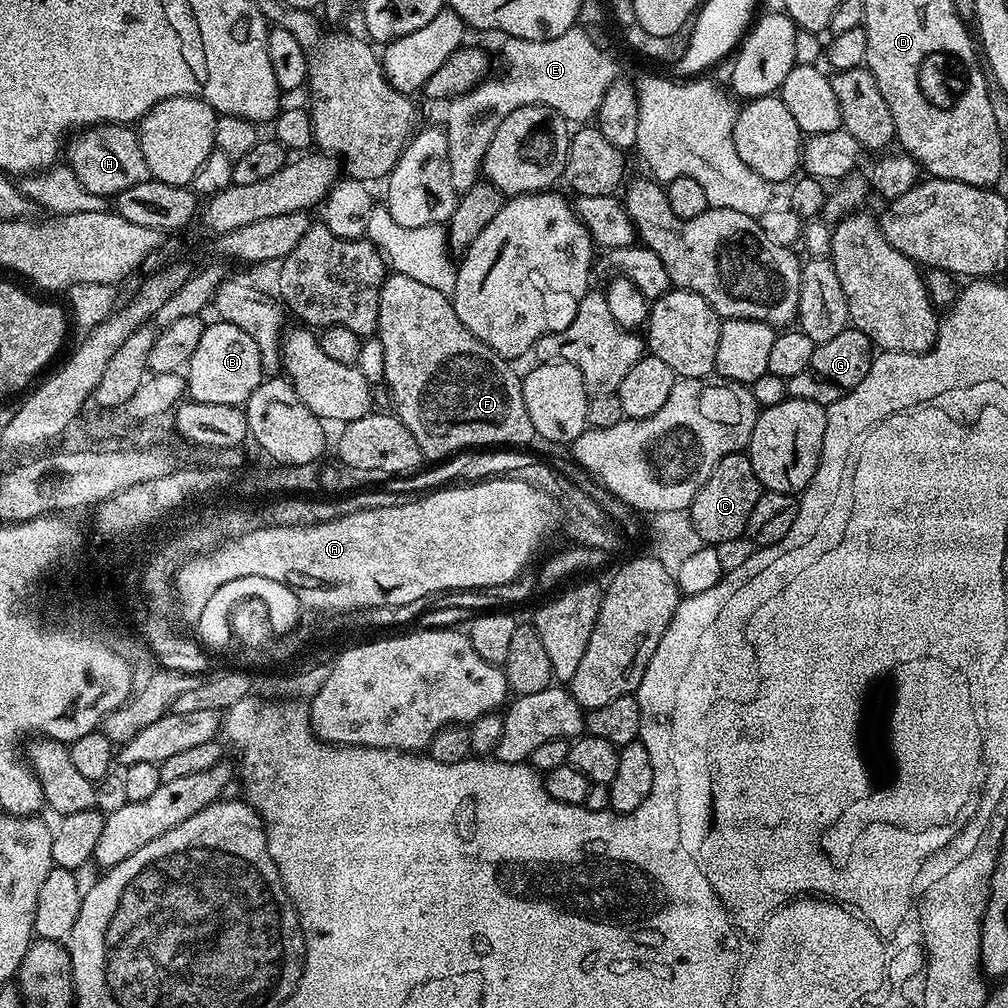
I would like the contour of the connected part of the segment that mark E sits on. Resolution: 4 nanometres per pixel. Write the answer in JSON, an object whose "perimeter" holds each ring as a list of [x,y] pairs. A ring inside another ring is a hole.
{"perimeter":[[[577,26],[566,30],[566,34],[558,34],[558,38],[549,40],[523,40],[508,38],[504,44],[504,69],[500,76],[485,78],[468,92],[455,96],[447,101],[448,109],[444,112],[442,127],[448,143],[450,158],[450,182],[454,182],[454,190],[459,194],[470,190],[470,186],[478,183],[481,177],[482,157],[490,146],[498,126],[509,114],[514,114],[522,106],[541,104],[569,122],[588,122],[593,119],[609,86],[618,79],[616,64],[587,36],[583,27]]]}

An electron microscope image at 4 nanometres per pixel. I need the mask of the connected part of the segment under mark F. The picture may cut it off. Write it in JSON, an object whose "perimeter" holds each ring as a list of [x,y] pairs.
{"perimeter":[[[392,274],[387,277],[386,286],[381,288],[378,298],[378,326],[376,332],[382,344],[385,356],[384,380],[388,387],[388,395],[391,397],[391,407],[394,414],[414,434],[418,446],[423,450],[425,457],[432,462],[440,462],[445,458],[453,457],[456,453],[465,450],[484,450],[489,446],[524,446],[534,440],[536,431],[530,422],[530,414],[526,414],[526,402],[522,398],[522,380],[511,363],[499,356],[490,346],[486,346],[458,318],[451,299],[445,293],[433,290],[431,286],[425,286],[414,278],[406,278],[406,274]]]}

